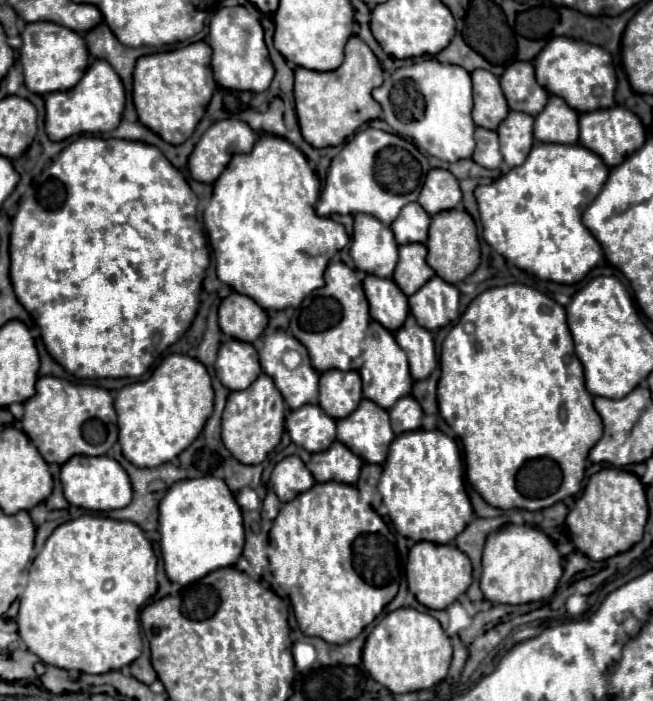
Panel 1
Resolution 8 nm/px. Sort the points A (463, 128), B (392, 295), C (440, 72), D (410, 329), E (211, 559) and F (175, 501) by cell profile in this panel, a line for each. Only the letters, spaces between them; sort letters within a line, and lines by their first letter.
A C
B
D
E F

